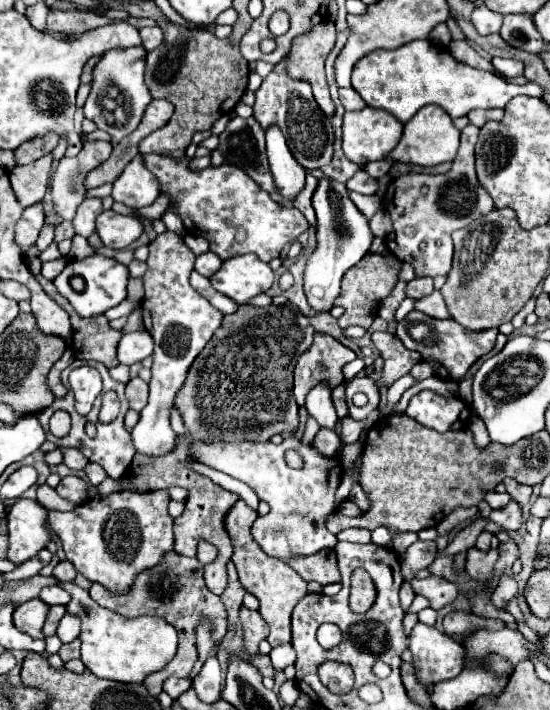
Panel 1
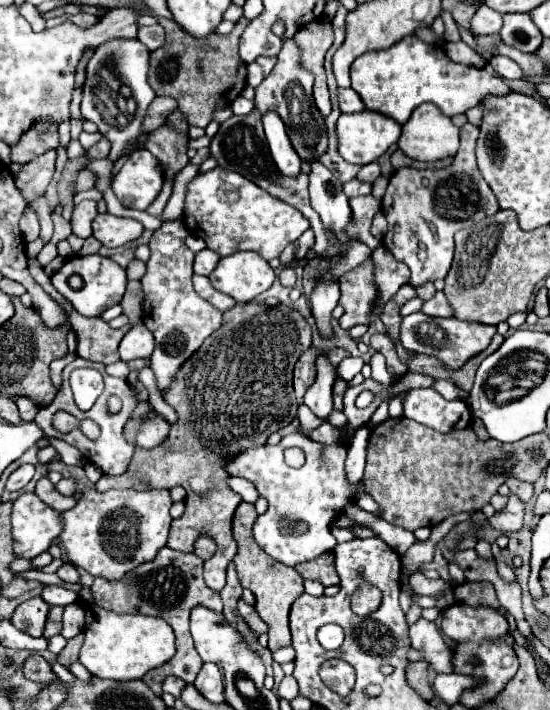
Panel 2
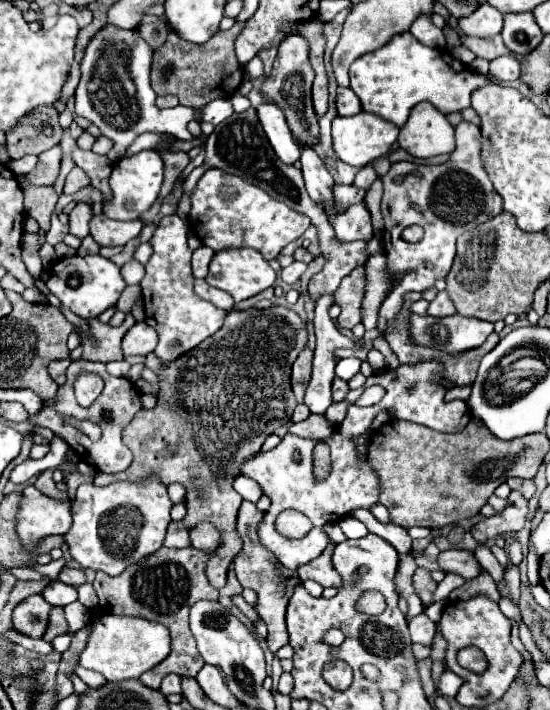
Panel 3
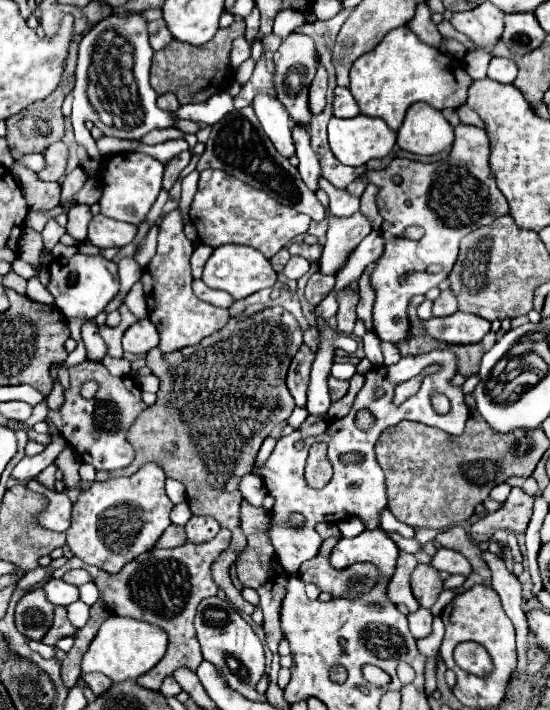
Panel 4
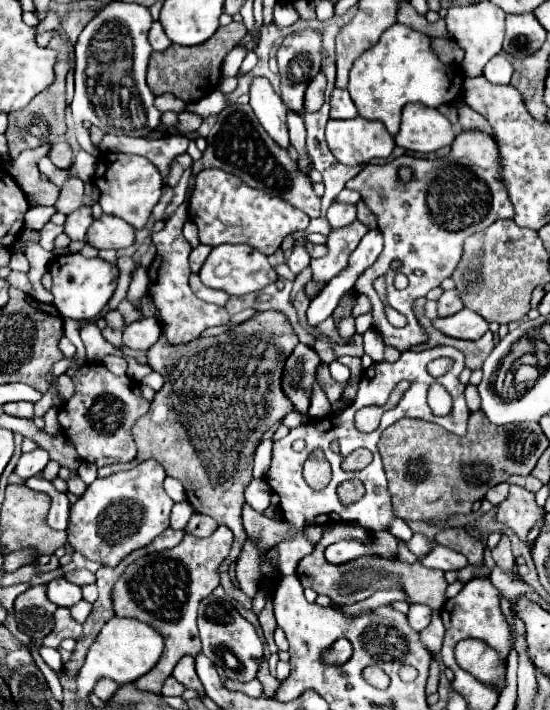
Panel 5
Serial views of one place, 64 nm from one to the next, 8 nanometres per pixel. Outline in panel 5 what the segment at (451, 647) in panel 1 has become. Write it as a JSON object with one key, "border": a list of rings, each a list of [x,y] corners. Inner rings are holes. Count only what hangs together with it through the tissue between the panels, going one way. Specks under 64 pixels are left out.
{"border":[[[412,604],[408,612],[408,622],[416,632],[422,632],[430,624],[432,610],[426,604]]]}

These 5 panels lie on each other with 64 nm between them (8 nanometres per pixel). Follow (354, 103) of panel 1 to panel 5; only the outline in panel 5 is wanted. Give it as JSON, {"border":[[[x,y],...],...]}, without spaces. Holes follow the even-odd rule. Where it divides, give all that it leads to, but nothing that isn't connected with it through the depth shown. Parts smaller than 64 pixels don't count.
{"border":[[[334,88],[332,98],[330,98],[330,118],[338,118],[338,120],[348,120],[348,118],[356,118],[358,110],[350,98],[350,94],[342,88]]]}

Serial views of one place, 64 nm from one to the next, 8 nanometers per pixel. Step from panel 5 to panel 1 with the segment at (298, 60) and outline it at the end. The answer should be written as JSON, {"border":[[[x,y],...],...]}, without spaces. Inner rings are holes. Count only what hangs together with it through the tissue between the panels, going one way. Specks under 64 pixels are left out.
{"border":[[[288,56],[280,64],[276,64],[274,70],[262,80],[262,86],[256,92],[254,118],[258,120],[264,132],[270,126],[278,126],[282,130],[292,156],[304,170],[324,168],[332,162],[332,156],[334,156],[334,130],[332,130],[330,118],[324,116],[324,112],[318,108],[308,82],[292,80],[286,74],[286,68],[284,68],[286,60]]]}

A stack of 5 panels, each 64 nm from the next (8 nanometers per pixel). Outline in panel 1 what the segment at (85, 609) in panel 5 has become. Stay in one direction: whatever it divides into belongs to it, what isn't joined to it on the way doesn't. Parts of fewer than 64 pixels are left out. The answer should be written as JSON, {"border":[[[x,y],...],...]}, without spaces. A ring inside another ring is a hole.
{"border":[[[66,614],[60,620],[56,636],[62,640],[62,644],[70,644],[72,640],[78,638],[78,634],[80,634],[80,620],[76,616],[72,616],[72,614]]]}

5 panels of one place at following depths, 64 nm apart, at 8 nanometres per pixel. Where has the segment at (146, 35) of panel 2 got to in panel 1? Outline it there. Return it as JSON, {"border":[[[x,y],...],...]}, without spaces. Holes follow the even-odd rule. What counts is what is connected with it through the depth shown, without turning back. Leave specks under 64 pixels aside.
{"border":[[[158,26],[142,28],[140,36],[142,36],[142,46],[146,48],[146,52],[152,52],[154,48],[158,48],[162,44],[162,32]]]}

